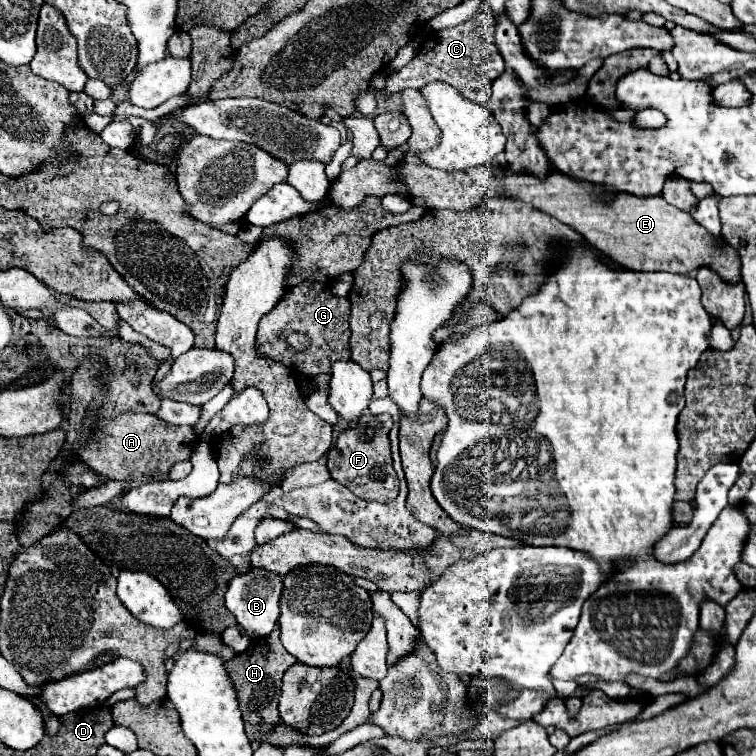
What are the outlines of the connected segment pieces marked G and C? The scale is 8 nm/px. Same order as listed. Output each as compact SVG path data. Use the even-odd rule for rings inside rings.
M304 281L298 287L288 289L272 311L260 319L256 347L258 353L284 363L288 369L314 377L318 373L330 373L330 365L336 359L350 359L350 301L346 297L336 297L332 285L320 285L318 281ZM290 333L302 333L310 339L306 351L294 351L288 347L286 337Z
M478 11L472 21L466 21L462 25L450 27L450 29L440 29L432 33L432 37L420 47L418 55L396 75L390 75L386 79L386 95L400 93L402 89L420 89L426 83L440 79L456 87L464 97L476 103L490 103L490 87L492 81L506 69L504 59L500 57L500 51L496 49L496 43L492 41L492 17L488 13Z

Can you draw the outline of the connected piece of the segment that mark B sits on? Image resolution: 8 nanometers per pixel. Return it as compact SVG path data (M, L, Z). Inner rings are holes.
M250 567L248 573L236 573L226 591L226 607L236 617L236 621L244 627L244 631L252 637L264 637L274 629L274 623L280 615L280 597L284 591L282 575L268 573L266 569Z

